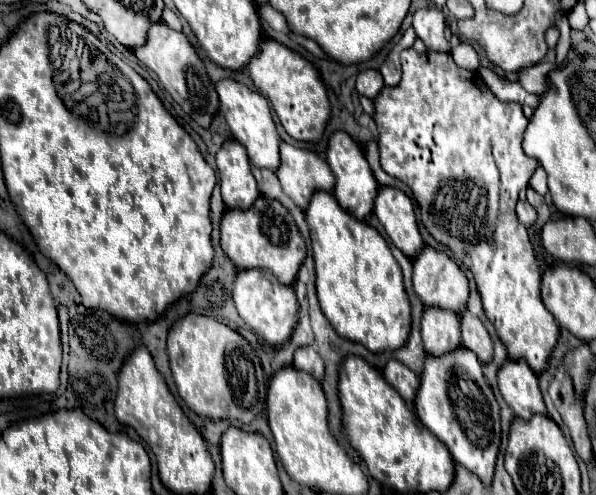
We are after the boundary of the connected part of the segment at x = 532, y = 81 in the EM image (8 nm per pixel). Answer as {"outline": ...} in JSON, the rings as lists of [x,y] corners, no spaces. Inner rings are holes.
{"outline":[[[537,64],[537,66],[531,66],[527,70],[523,70],[519,74],[519,82],[521,86],[531,92],[531,94],[537,94],[537,96],[543,96],[545,90],[547,90],[547,76],[551,70],[555,70],[557,66],[555,64]]]}

